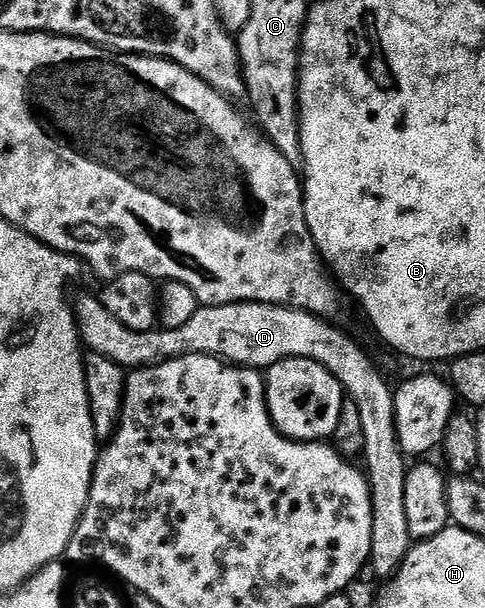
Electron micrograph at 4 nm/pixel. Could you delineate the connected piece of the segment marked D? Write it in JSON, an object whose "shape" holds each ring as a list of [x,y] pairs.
{"shape":[[[95,293],[84,294],[75,299],[76,326],[80,330],[81,343],[91,353],[106,356],[106,360],[114,360],[114,364],[125,368],[137,366],[153,366],[171,358],[179,358],[182,354],[213,354],[231,362],[233,366],[251,366],[267,368],[287,358],[305,358],[322,364],[340,381],[345,395],[358,404],[358,412],[362,420],[362,436],[364,437],[364,453],[362,466],[368,475],[368,483],[372,489],[372,507],[374,508],[374,532],[370,540],[372,553],[370,565],[377,579],[387,580],[395,574],[402,560],[408,555],[409,548],[414,544],[410,523],[406,521],[406,476],[410,469],[406,456],[400,450],[396,435],[396,413],[394,412],[394,390],[386,379],[380,375],[372,358],[351,338],[343,334],[331,321],[317,315],[308,314],[305,310],[293,310],[287,306],[265,306],[263,302],[235,302],[229,306],[201,305],[177,330],[157,328],[150,332],[134,332],[134,328],[126,328],[112,315]]]}

